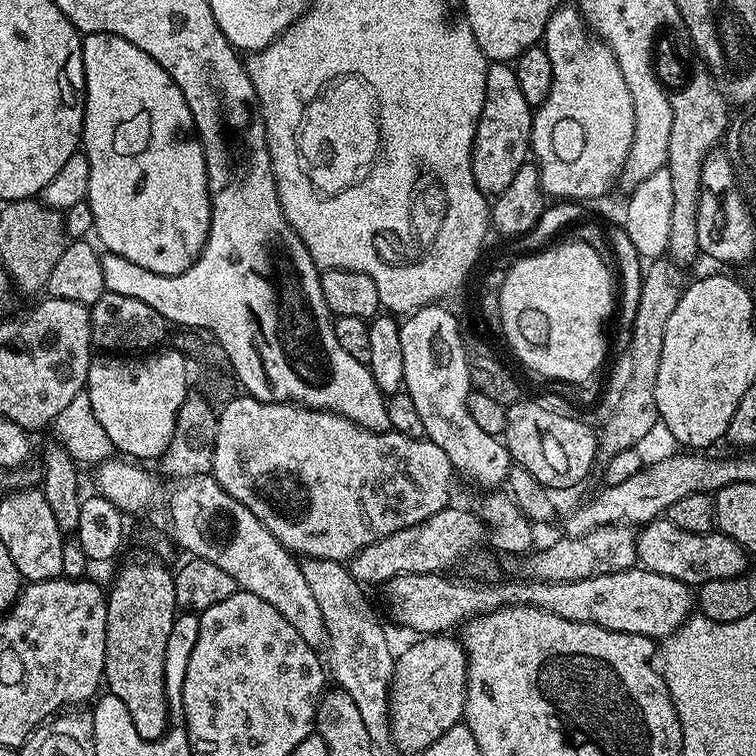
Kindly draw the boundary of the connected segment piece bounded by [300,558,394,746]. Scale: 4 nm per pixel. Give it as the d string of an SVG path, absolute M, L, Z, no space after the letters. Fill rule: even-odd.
M304 558L300 560L300 569L322 610L322 622L326 622L326 662L330 667L331 679L333 676L340 683L337 684L339 691L354 698L354 706L358 706L362 713L362 722L366 722L366 730L370 730L373 745L387 745L392 739L392 725L388 719L388 691L392 688L394 675L394 651L388 645L383 626L370 613L364 612L365 589L338 560Z

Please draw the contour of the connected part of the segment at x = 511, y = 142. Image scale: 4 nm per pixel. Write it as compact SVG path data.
M508 62L489 63L486 74L486 98L472 143L472 173L474 174L474 182L484 197L495 198L502 195L506 186L510 186L514 174L518 174L520 167L529 159L532 146L533 115L534 109L528 105L522 90L518 87L515 67Z

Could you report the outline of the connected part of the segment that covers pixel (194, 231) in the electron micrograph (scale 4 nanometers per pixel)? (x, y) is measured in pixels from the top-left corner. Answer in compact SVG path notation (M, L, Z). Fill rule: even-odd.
M90 32L83 37L84 45L82 46L82 62L84 63L84 134L82 137L82 154L88 159L90 166L90 186L88 187L87 202L90 210L94 214L94 222L96 223L94 232L95 235L100 235L99 243L105 249L114 254L118 254L122 258L126 258L130 262L134 262L138 266L142 266L146 270L150 270L159 276L177 276L182 274L191 266L191 264L200 257L200 251L204 249L204 244L208 240L208 231L210 230L210 222L212 221L212 203L208 197L208 171L206 170L206 158L204 151L200 145L199 139L191 138L187 140L186 137L180 136L180 128L186 130L194 129L194 118L190 114L190 106L186 106L186 98L182 98L182 90L178 90L178 86L174 82L174 78L170 78L170 74L166 70L162 70L162 66L158 66L158 62L154 62L154 58L150 58L150 54L146 54L146 50L138 50L138 46L134 46L134 42L126 42L126 38L118 38L109 32Z

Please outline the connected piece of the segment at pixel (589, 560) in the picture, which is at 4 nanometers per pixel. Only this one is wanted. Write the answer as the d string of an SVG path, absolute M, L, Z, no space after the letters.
M607 524L581 536L564 534L561 537L549 548L544 548L541 552L533 551L527 557L529 577L546 582L574 582L621 572L637 563L637 533L627 524Z

